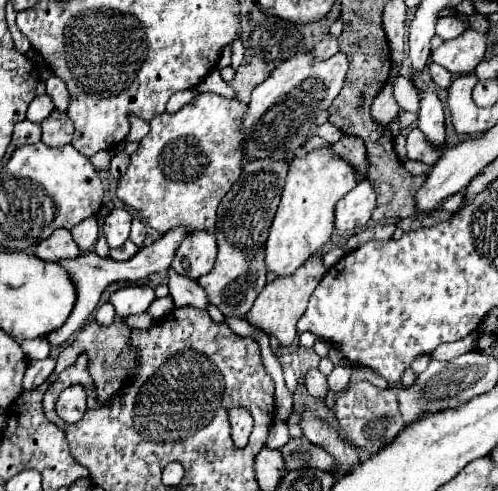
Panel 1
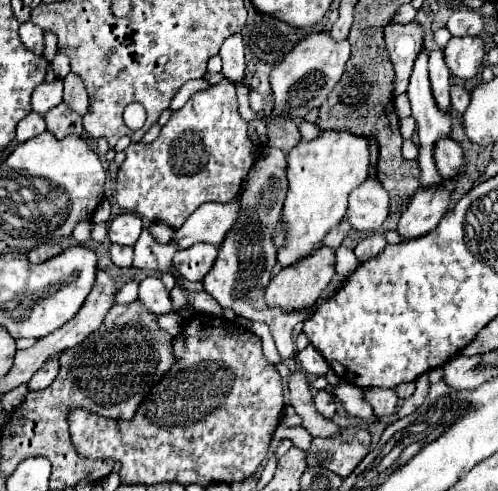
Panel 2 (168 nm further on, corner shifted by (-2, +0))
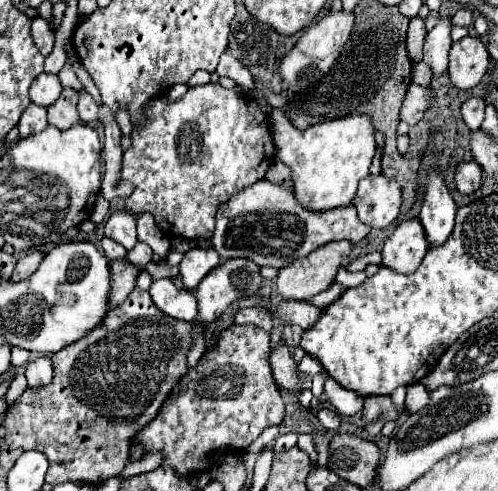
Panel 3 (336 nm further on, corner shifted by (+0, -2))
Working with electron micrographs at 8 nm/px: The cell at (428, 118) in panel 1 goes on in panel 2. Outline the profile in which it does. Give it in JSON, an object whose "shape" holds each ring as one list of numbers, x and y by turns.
{"shape":[[440,49,430,51,430,83,432,83,432,95,436,99,438,109,446,115,450,113,450,69,444,63,444,55]]}

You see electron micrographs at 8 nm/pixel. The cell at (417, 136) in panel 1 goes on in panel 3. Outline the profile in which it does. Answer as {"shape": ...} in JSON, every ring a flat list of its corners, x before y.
{"shape":[[476,161,460,163,456,167,456,189,462,195,472,195,482,187,482,167]]}

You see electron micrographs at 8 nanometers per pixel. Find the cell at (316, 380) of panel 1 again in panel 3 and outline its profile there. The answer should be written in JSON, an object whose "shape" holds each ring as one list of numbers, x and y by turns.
{"shape":[[324,407,324,409,318,411,318,419,320,419,320,423,322,423,326,429,330,429,330,431,336,431,336,429,340,427,340,415,338,415,336,411,328,409,328,407]]}

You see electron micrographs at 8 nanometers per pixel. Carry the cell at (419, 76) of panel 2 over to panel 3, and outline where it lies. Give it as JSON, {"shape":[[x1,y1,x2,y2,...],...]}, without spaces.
{"shape":[[432,169,424,193,424,205,420,209,420,223,426,231,430,247,438,247,450,237,450,231,454,229,454,217,456,217,454,199,438,171]]}

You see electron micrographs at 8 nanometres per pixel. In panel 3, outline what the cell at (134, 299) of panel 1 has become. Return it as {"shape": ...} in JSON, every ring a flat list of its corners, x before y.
{"shape":[[172,279,154,281,150,287,150,295,154,305,174,319,194,321,198,315,196,297,186,289,178,289]]}

